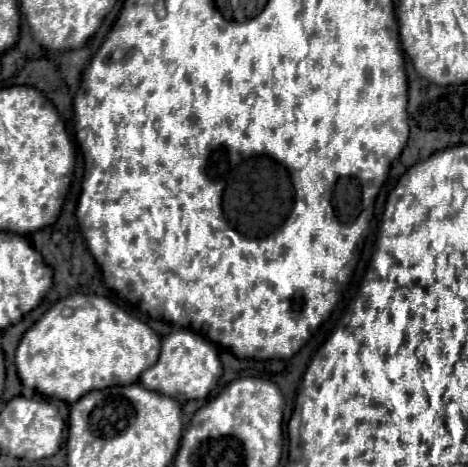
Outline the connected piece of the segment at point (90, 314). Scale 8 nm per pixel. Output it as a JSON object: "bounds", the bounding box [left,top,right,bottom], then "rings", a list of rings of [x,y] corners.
{"bounds":[16,293,160,403],"rings":[[[84,293],[70,295],[66,299],[60,299],[56,305],[52,305],[42,315],[42,319],[38,319],[20,339],[20,345],[16,349],[16,369],[23,386],[22,395],[30,397],[31,391],[34,390],[44,397],[74,403],[92,389],[136,383],[140,373],[146,371],[152,359],[158,355],[158,347],[160,347],[160,337],[150,325],[116,303],[108,301],[106,297],[84,295]]]}

